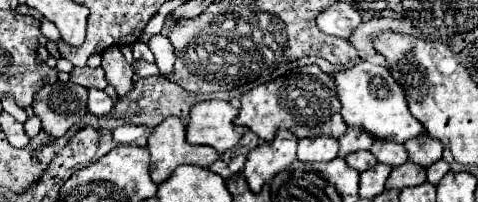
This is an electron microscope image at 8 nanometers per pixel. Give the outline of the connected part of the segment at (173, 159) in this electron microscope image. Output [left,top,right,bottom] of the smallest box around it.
[147,117,219,183]

